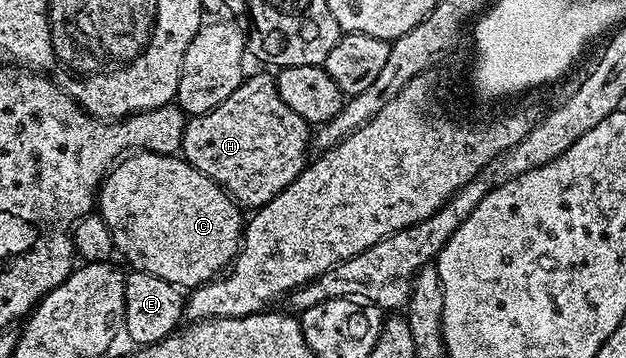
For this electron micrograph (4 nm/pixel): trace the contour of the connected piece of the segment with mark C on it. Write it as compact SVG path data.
M145 152L125 155L103 180L96 210L104 224L108 224L115 251L130 261L130 270L160 276L160 280L168 280L179 288L203 286L205 282L214 281L234 261L242 244L244 218L238 215L238 203L181 156Z

